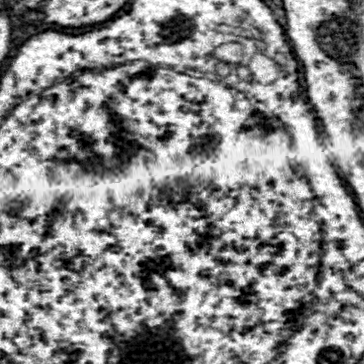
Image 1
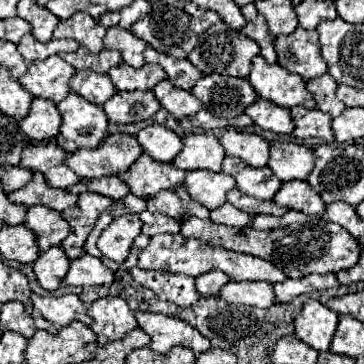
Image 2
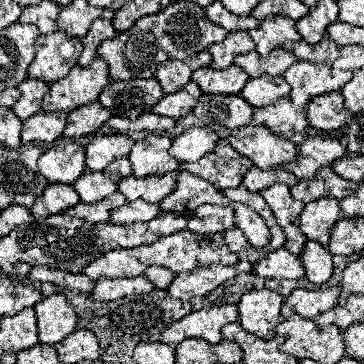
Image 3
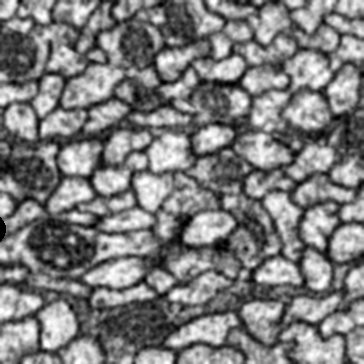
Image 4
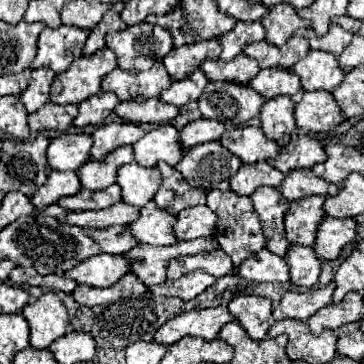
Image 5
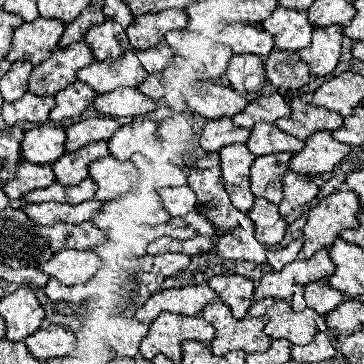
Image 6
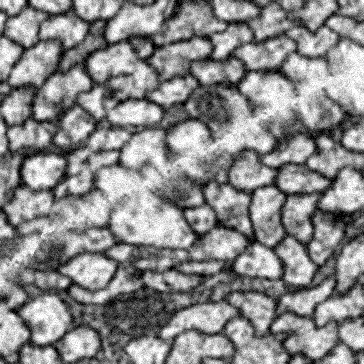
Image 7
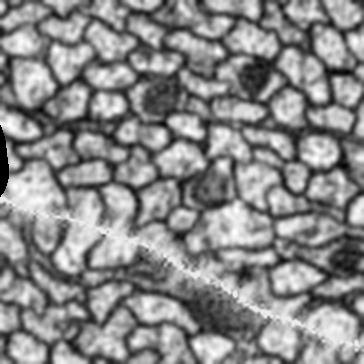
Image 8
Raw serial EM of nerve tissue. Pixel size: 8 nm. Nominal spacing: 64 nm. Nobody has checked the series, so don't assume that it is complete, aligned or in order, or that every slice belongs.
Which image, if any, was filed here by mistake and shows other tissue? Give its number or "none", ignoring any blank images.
1

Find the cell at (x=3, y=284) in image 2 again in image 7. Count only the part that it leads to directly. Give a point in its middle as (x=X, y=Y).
(x=363, y=254)

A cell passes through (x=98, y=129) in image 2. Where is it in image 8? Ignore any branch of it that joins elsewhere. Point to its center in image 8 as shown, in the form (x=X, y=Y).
(x=105, y=106)

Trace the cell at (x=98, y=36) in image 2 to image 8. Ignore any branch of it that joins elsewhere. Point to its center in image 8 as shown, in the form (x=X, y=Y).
(x=104, y=8)

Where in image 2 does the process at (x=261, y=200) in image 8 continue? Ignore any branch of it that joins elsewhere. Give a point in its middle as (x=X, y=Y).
(x=210, y=188)

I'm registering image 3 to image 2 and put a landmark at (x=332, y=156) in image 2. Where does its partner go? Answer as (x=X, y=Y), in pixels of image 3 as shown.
(x=23, y=161)

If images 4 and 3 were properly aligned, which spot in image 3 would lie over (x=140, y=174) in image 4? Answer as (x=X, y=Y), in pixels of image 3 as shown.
(x=122, y=176)

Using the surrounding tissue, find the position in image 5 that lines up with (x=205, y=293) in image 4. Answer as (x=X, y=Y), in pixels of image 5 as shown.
(x=195, y=290)

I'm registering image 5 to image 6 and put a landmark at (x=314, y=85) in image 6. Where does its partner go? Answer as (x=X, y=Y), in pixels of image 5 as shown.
(x=344, y=126)

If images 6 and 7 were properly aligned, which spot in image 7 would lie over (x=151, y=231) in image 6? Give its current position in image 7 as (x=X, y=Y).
(x=174, y=252)

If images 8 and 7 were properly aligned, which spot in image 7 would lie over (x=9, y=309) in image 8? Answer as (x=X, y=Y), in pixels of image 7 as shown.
(x=352, y=321)

